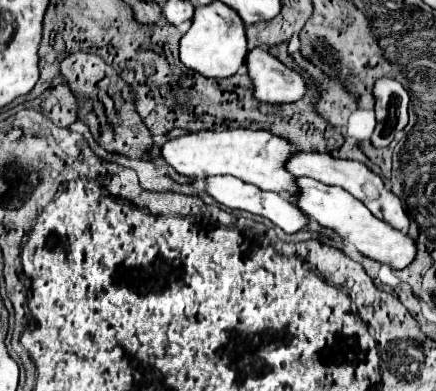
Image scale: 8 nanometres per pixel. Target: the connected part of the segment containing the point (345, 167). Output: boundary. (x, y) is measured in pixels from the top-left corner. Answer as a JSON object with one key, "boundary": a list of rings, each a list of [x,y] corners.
{"boundary":[[[299,152],[299,154],[291,154],[291,158],[287,158],[287,172],[295,174],[295,176],[307,176],[317,182],[323,182],[329,186],[339,186],[339,188],[347,190],[351,196],[361,200],[371,210],[371,214],[375,214],[375,218],[383,218],[383,222],[387,222],[389,226],[395,226],[397,230],[405,230],[409,226],[409,218],[403,210],[401,200],[391,190],[387,190],[383,186],[383,178],[379,174],[371,172],[363,162],[341,160],[341,158],[333,158],[331,154],[319,154],[319,152]]]}

